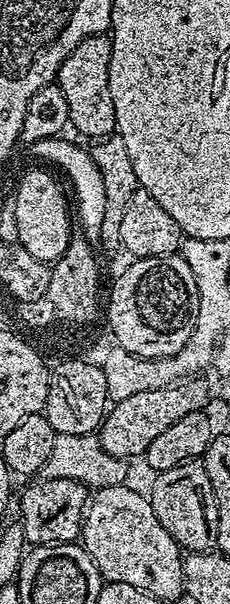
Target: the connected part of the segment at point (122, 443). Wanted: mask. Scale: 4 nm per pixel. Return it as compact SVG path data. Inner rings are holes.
M180 387L142 391L139 395L130 395L130 399L115 402L107 410L106 416L98 430L102 447L110 451L110 455L121 459L128 457L143 458L144 452L166 431L166 427L174 427L186 415L197 412L196 397Z

